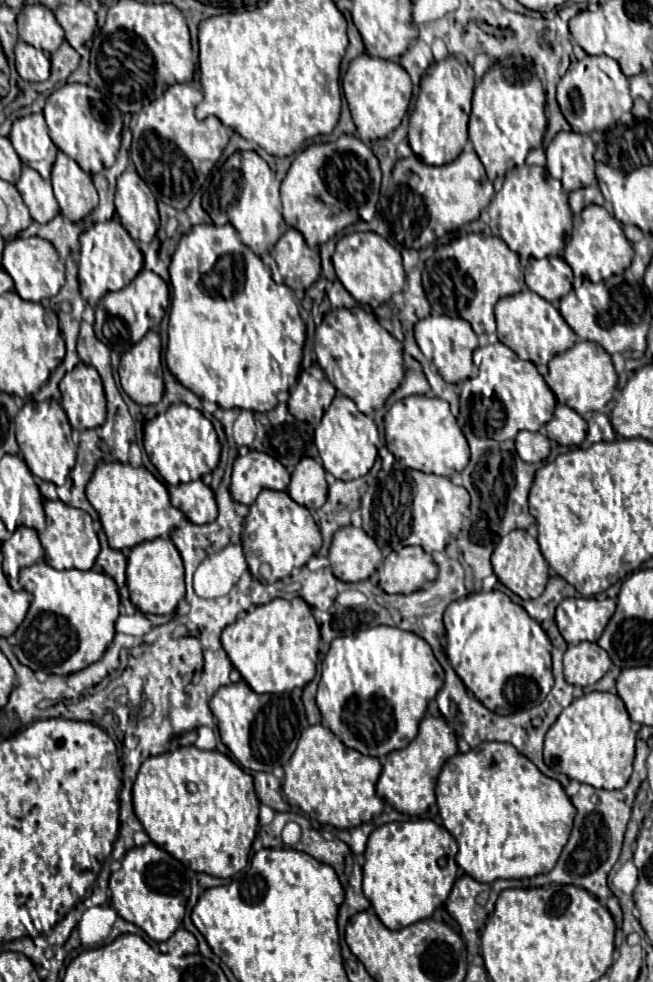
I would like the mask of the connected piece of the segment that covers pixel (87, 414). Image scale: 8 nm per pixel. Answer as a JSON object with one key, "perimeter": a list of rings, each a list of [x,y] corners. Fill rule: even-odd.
{"perimeter":[[[82,361],[68,371],[60,381],[62,407],[70,419],[72,429],[86,431],[100,427],[106,421],[106,397],[100,375]],[[66,381],[66,391],[64,391]]]}

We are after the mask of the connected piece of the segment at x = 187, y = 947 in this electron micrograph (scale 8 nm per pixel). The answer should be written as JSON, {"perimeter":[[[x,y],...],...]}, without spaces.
{"perimeter":[[[180,927],[168,941],[160,943],[160,951],[172,955],[188,955],[188,953],[196,953],[196,949],[198,949],[196,937],[184,927]]]}

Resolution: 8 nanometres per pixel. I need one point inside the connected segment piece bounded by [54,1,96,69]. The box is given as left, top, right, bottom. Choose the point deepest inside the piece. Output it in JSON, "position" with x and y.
{"position":[78,21]}

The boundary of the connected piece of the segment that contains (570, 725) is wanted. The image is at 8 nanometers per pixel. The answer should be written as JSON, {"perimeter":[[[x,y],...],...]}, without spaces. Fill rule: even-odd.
{"perimeter":[[[592,691],[574,699],[556,719],[556,723],[548,729],[544,739],[544,763],[566,775],[568,779],[576,779],[580,783],[592,785],[594,789],[622,789],[630,775],[632,775],[632,761],[634,761],[634,741],[636,733],[632,731],[632,721],[626,713],[622,699],[616,693],[600,693]]]}

